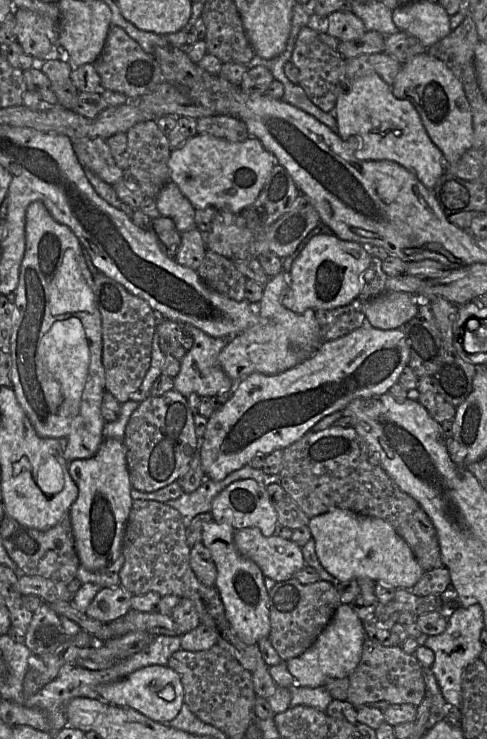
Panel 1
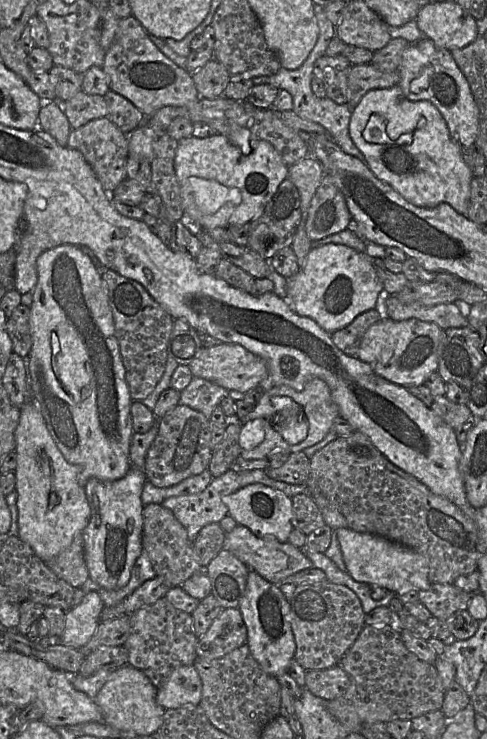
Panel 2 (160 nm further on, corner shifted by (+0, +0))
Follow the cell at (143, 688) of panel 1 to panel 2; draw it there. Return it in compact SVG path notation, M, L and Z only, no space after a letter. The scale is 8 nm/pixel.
M193 666L176 668L157 686L156 702L165 710L197 706L201 701L202 682Z

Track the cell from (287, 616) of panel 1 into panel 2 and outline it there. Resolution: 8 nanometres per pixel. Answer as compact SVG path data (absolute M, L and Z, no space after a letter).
M329 581L313 585L297 585L288 603L296 643L294 659L306 671L339 665L366 626L366 613L361 601L344 585Z

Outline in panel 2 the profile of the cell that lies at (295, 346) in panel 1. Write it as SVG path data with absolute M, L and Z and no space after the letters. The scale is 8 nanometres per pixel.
M219 343L202 349L188 365L193 377L203 378L228 390L231 394L243 394L268 381L268 368L264 360L241 345Z

